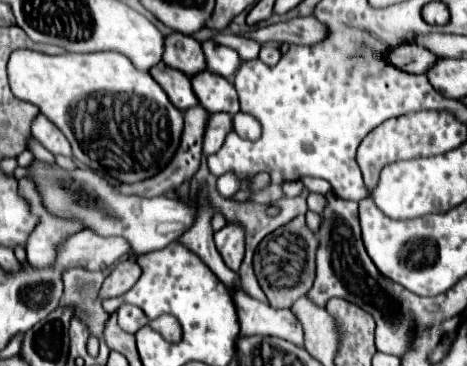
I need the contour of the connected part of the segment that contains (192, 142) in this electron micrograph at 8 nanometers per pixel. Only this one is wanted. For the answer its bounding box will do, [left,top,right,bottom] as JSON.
[120,104,208,198]

